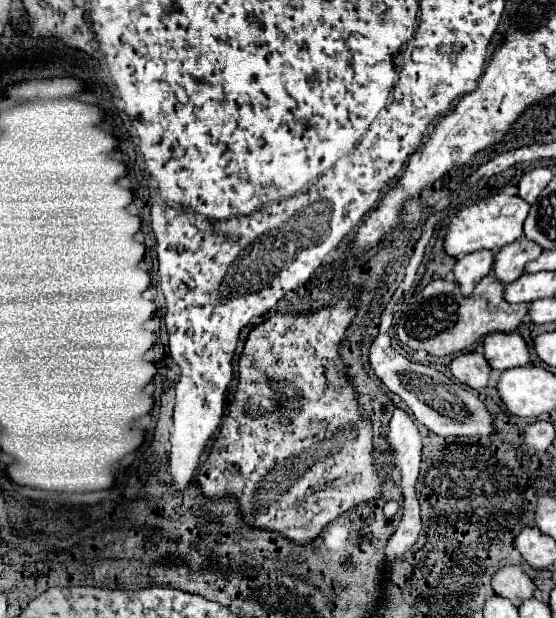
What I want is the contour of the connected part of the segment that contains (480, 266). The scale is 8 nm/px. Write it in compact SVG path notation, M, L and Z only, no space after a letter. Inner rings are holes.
M487 249L473 251L473 253L467 253L457 259L457 263L453 267L453 275L455 275L455 283L459 285L463 295L471 295L473 287L491 271L493 259L495 259L493 253Z

